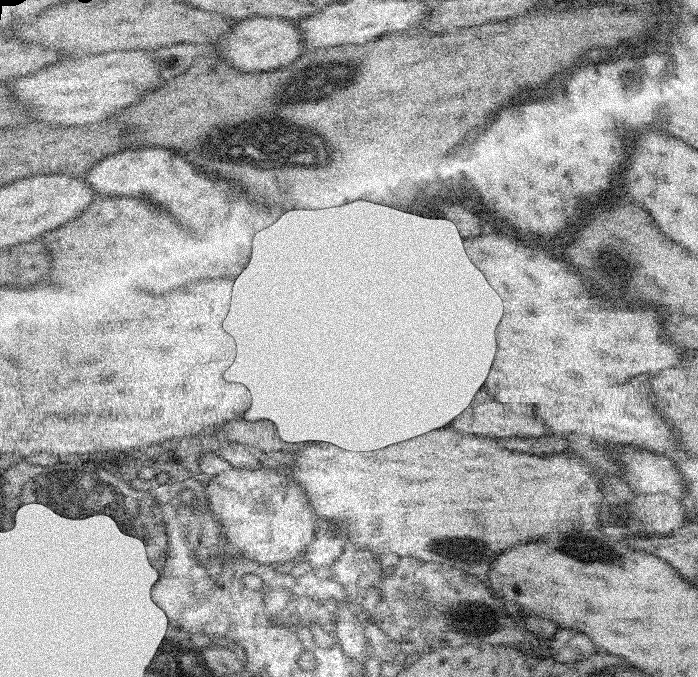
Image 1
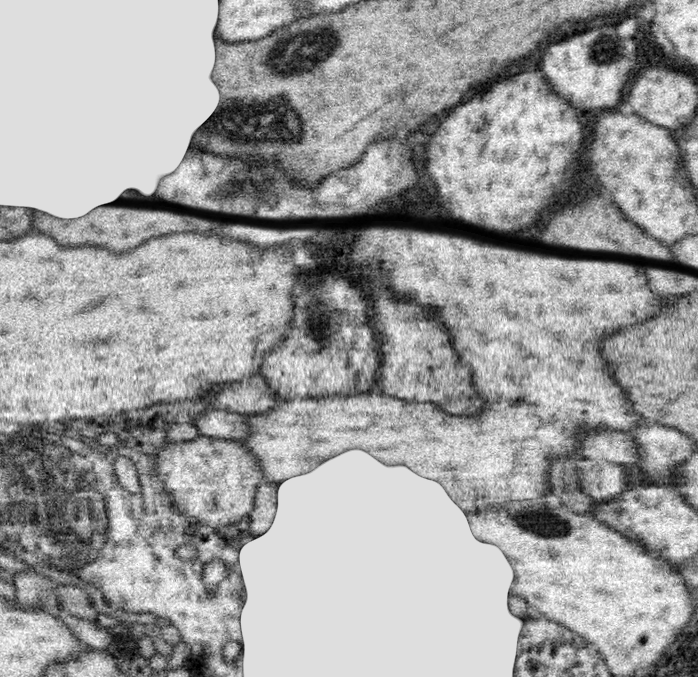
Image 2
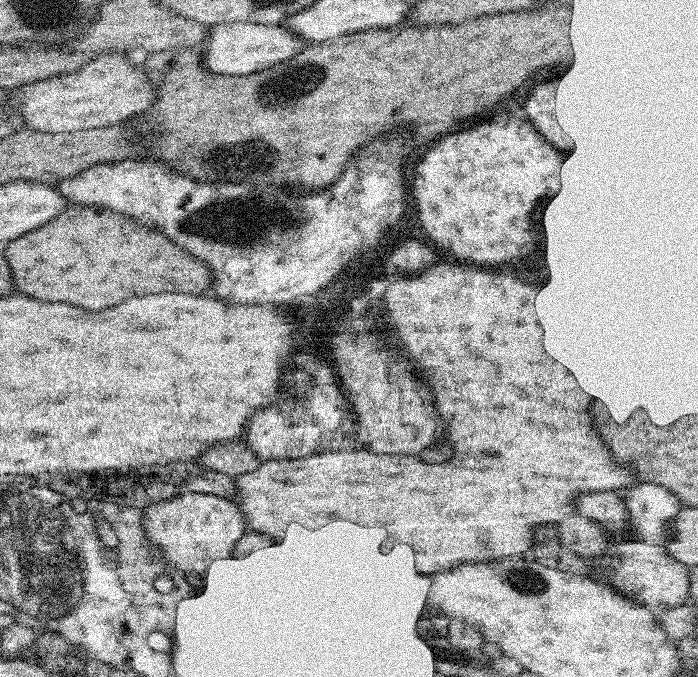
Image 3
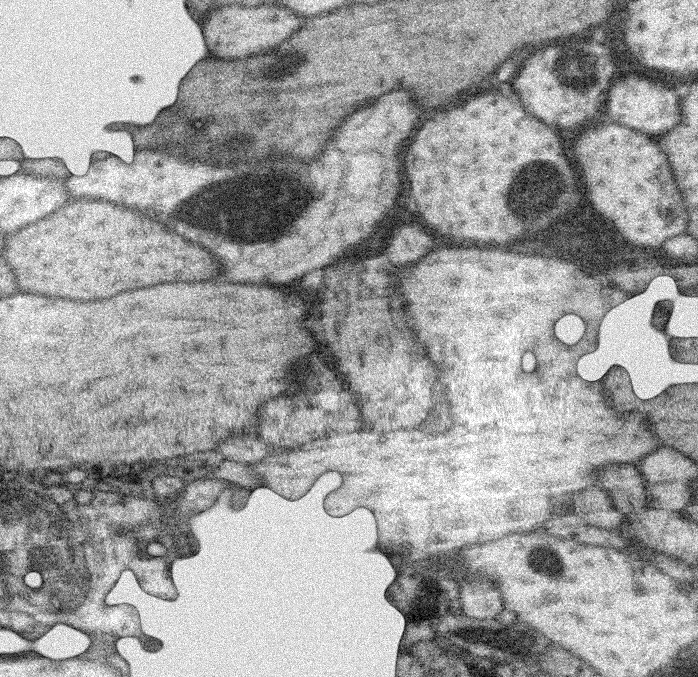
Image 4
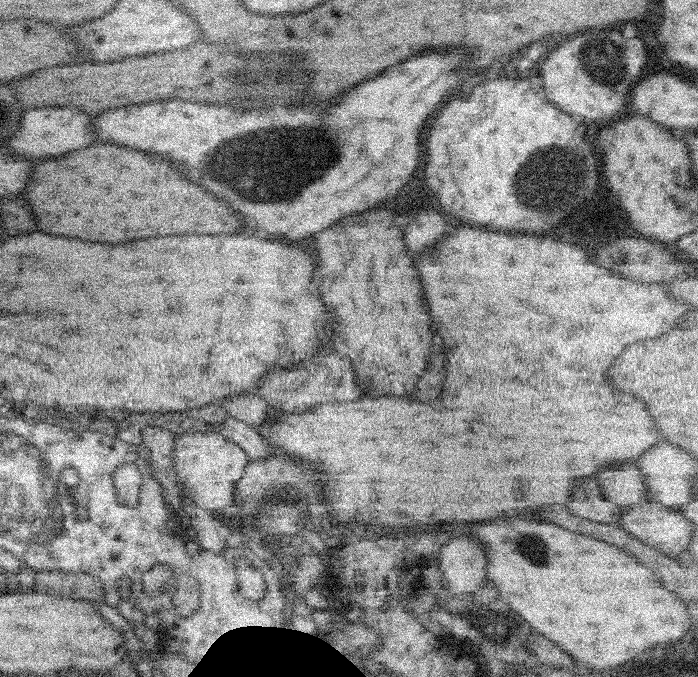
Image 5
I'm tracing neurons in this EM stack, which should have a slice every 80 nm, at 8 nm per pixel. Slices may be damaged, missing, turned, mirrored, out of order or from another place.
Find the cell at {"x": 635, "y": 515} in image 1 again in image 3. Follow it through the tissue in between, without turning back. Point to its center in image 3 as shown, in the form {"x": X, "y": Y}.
{"x": 582, "y": 535}

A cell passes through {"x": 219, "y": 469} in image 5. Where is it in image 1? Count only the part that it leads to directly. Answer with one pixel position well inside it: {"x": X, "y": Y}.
{"x": 270, "y": 517}

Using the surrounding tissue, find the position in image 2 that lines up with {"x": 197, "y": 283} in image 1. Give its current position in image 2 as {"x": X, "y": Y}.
{"x": 153, "y": 241}

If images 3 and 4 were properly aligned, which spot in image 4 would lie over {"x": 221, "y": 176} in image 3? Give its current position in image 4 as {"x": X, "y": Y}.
{"x": 205, "y": 164}

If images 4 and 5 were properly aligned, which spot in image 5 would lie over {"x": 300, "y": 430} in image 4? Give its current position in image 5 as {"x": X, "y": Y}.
{"x": 288, "y": 392}

